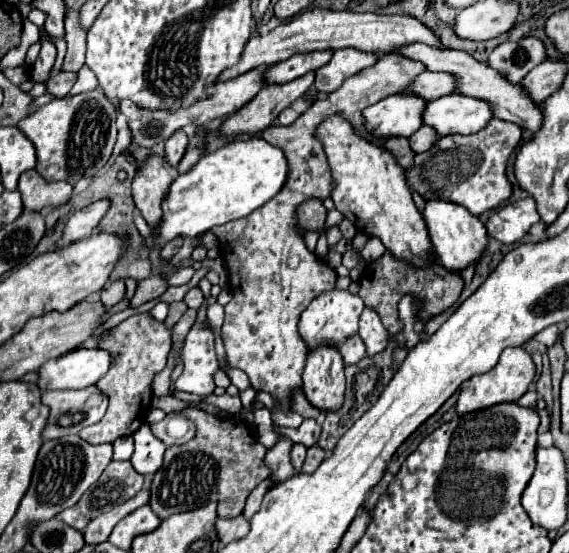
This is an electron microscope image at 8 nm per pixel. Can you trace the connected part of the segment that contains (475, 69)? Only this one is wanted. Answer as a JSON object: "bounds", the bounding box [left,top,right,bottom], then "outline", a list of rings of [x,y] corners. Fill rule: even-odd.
{"bounds":[397,44,543,132],"outline":[[[411,44],[405,48],[397,50],[399,54],[419,60],[427,66],[427,70],[431,72],[451,72],[459,78],[457,82],[457,92],[467,94],[467,96],[475,96],[481,100],[487,100],[489,104],[493,104],[493,112],[495,118],[507,120],[507,122],[515,122],[521,128],[527,128],[531,132],[537,132],[543,124],[543,110],[541,106],[537,106],[531,96],[527,96],[527,90],[521,84],[511,84],[509,80],[503,80],[503,76],[499,76],[499,72],[495,72],[493,68],[487,68],[485,62],[477,62],[471,54],[463,52],[463,50],[439,50],[439,48],[431,48],[427,44]]]}

